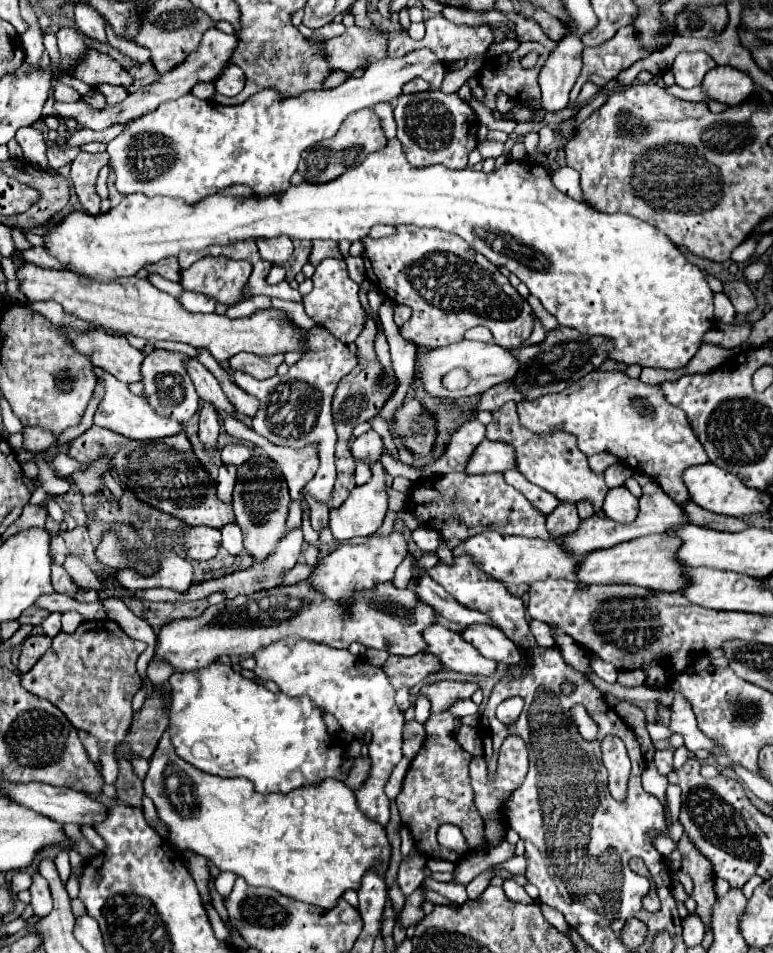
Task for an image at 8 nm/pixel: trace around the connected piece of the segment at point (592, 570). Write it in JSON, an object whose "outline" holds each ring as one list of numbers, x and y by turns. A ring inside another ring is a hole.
{"outline":[[650,534,612,548,594,550,580,558,576,566,576,580,580,584,636,584,650,590,678,592,686,586,686,576,682,574,680,562,674,558,676,550,678,538,668,534]]}

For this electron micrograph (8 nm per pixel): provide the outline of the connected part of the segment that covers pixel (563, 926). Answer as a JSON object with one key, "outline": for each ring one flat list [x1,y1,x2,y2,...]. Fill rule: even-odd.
{"outline":[[534,900,536,902,536,906,542,910,542,914,546,916,546,920,552,924,552,926,556,926,560,932,564,932,564,934,568,934,568,924,566,924,566,920,564,920,564,916,558,912,558,910,554,910,554,908,550,908,550,906,546,906,546,904,538,904,538,900]]}

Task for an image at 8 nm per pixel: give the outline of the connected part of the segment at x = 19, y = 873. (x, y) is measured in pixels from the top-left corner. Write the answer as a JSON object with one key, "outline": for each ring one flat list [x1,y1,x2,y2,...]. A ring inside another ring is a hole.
{"outline":[[16,870,12,874,12,880,10,880,10,890,12,894,18,894,20,890,28,890,32,884,32,876,28,870]]}

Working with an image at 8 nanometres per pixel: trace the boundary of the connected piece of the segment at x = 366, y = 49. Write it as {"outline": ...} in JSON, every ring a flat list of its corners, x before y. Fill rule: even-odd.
{"outline":[[350,26,342,36,326,42,326,60,334,70,344,70,352,74,358,68,366,68,376,60,386,60,388,32,376,28]]}

